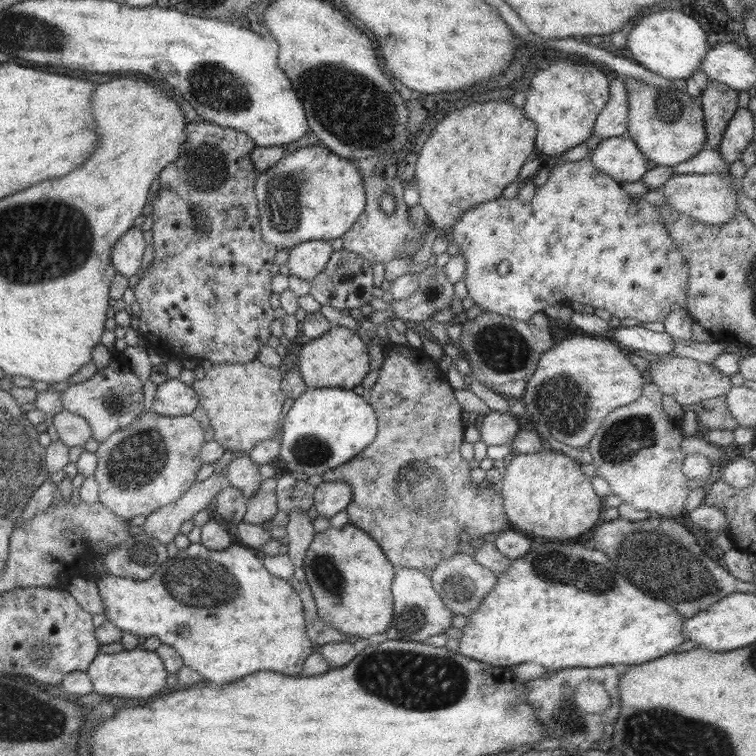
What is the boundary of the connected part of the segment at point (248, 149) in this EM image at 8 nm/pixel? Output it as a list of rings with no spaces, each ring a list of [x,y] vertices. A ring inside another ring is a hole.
[[[198,121],[196,123],[186,124],[186,142],[182,145],[178,160],[170,162],[159,175],[158,197],[152,200],[153,204],[153,245],[155,248],[154,261],[145,270],[143,278],[133,281],[133,292],[135,293],[135,308],[140,318],[139,334],[149,343],[151,350],[160,352],[166,357],[183,359],[194,359],[198,363],[202,360],[211,360],[214,365],[222,363],[247,363],[257,358],[258,351],[264,345],[268,345],[268,338],[272,336],[270,324],[274,318],[274,309],[270,305],[270,295],[273,293],[271,283],[276,272],[274,267],[274,256],[279,248],[270,245],[263,239],[261,233],[261,218],[257,208],[257,199],[255,196],[255,183],[259,172],[255,170],[254,163],[251,160],[251,153],[257,147],[254,140],[250,139],[245,133],[238,132],[230,128],[216,126],[208,121]],[[234,207],[242,207],[246,213],[242,224],[238,228],[232,228],[229,221],[228,211]]]

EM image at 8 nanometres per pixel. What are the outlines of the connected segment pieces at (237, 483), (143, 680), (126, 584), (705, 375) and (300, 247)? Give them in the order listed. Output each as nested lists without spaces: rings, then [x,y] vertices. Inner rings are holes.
[[[244,454],[242,457],[234,457],[224,470],[226,470],[226,476],[230,480],[230,484],[241,490],[248,499],[258,492],[263,483],[258,467],[259,465],[252,462],[249,455]]]
[[[137,646],[133,650],[122,650],[114,654],[102,653],[94,657],[85,671],[93,682],[93,689],[99,694],[108,694],[112,700],[128,698],[148,698],[167,686],[166,668],[156,651],[149,651]]]
[[[192,543],[188,548],[179,550],[179,553],[173,558],[168,557],[166,562],[163,562],[155,573],[148,579],[135,579],[132,577],[121,577],[118,575],[106,576],[102,575],[96,578],[96,586],[104,603],[104,613],[107,621],[114,624],[123,632],[130,632],[138,637],[156,637],[164,644],[173,646],[178,654],[183,658],[183,663],[187,668],[192,668],[200,673],[207,680],[214,680],[218,684],[228,684],[234,682],[242,676],[248,676],[256,670],[270,670],[276,673],[282,673],[288,676],[296,676],[302,673],[304,661],[310,656],[317,646],[310,640],[307,634],[307,623],[305,622],[305,612],[303,602],[299,592],[296,592],[289,581],[283,578],[274,576],[265,566],[263,560],[256,555],[257,550],[248,547],[244,544],[233,543],[228,548],[222,550],[214,550],[200,543]],[[204,606],[218,606],[218,612],[206,612]]]
[[[671,353],[664,354],[660,361],[650,361],[650,374],[652,382],[659,386],[663,394],[674,397],[682,407],[687,404],[696,404],[703,400],[724,396],[733,387],[730,376],[722,374],[713,364],[698,362],[693,358],[671,356]]]
[[[315,240],[301,242],[290,249],[290,258],[287,262],[290,274],[311,282],[330,263],[332,253],[330,241]]]

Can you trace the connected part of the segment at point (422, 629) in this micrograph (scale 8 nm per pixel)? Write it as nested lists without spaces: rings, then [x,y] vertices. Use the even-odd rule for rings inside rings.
[[[396,568],[391,586],[393,592],[393,622],[386,632],[386,640],[408,640],[426,643],[430,636],[445,634],[452,626],[454,611],[448,610],[434,590],[432,579],[421,570]]]

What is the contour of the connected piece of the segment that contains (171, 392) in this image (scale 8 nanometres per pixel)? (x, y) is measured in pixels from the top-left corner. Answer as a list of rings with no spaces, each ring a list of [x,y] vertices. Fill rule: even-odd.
[[[168,379],[157,386],[152,410],[164,416],[191,415],[199,408],[199,396],[193,386],[179,379]]]

